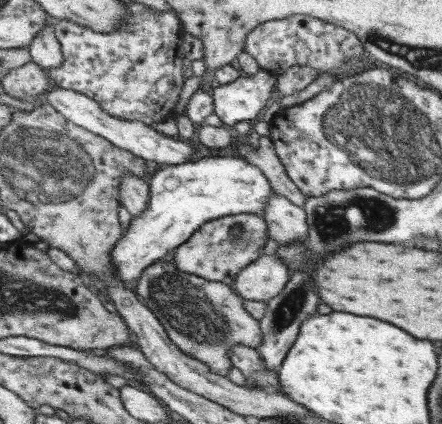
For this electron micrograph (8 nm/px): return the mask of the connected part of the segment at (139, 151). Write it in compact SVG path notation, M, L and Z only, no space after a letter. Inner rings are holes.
M54 85L47 92L47 102L78 126L87 128L90 132L98 133L98 136L106 137L110 142L118 145L118 148L133 152L136 156L145 160L153 160L162 167L186 164L190 160L192 152L194 152L192 146L184 141L160 134L154 127L148 126L145 122L124 120L112 116L110 112L102 108L102 105L96 99L90 98L81 92Z

